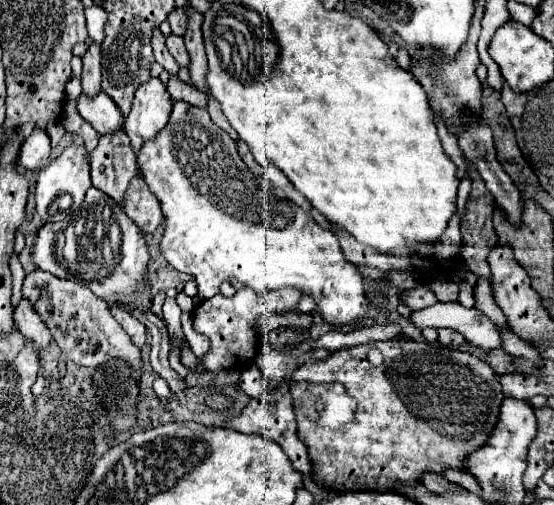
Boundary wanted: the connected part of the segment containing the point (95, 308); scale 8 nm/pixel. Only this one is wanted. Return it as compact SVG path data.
M34 270L26 274L22 284L22 298L30 300L32 308L38 312L38 316L46 322L54 342L62 350L66 358L80 366L98 366L114 356L126 358L132 368L136 370L134 376L140 378L140 348L136 348L126 332L120 328L120 324L112 318L110 306L100 300L90 288L76 280L62 280L56 276L50 276L48 272Z

